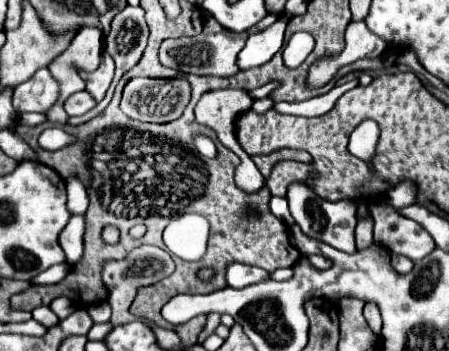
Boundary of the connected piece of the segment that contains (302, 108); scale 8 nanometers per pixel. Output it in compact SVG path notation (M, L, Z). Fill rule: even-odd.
M355 78L352 81L343 83L343 85L337 85L333 87L329 93L325 95L319 95L319 97L313 97L313 99L305 99L305 101L299 101L299 103L275 103L275 109L283 115L299 115L299 117L317 117L317 115L325 115L333 105L335 101L349 89L358 86L359 80Z

